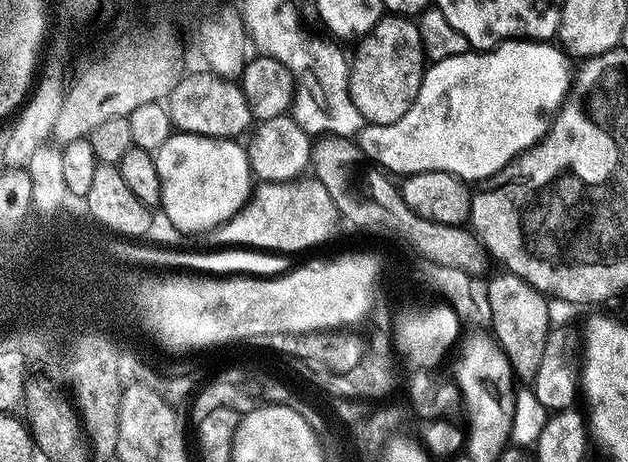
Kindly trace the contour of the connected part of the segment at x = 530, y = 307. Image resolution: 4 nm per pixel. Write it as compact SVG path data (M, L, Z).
M502 272L493 278L487 287L485 302L490 307L491 329L499 344L509 358L514 376L525 385L531 385L539 369L540 358L546 348L546 337L549 336L548 298L523 281L518 275Z

